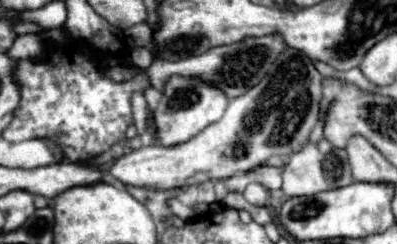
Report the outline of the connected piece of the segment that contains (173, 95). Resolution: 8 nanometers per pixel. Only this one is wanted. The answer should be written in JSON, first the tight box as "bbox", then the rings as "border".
{"bbox":[153,76,227,146],"border":[[[173,76],[165,86],[165,92],[163,92],[163,98],[161,98],[157,110],[153,112],[155,138],[163,146],[183,144],[183,142],[191,140],[193,136],[197,136],[209,124],[217,122],[223,116],[225,108],[227,108],[227,96],[221,90],[213,88],[211,84],[201,82],[199,78]]]}

